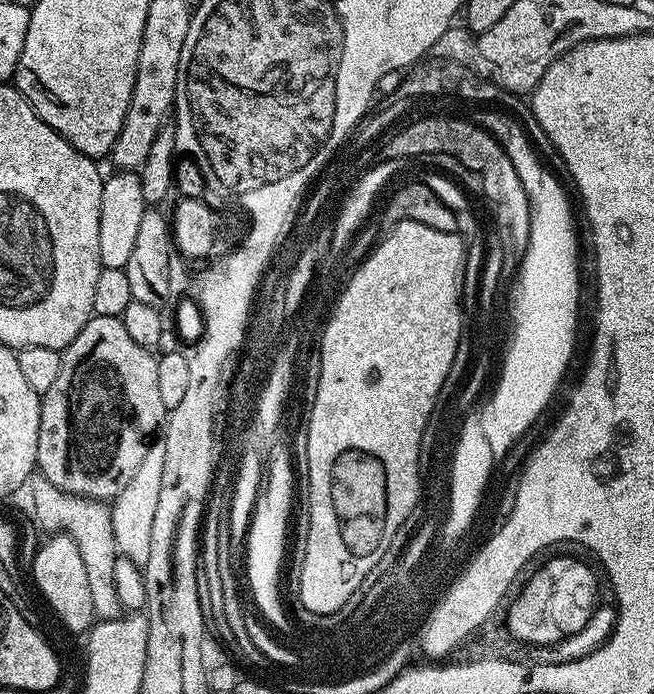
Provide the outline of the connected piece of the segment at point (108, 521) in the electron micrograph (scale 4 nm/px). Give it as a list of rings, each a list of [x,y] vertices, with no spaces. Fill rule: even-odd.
[[[36,478],[31,481],[32,508],[36,516],[44,520],[48,528],[56,528],[61,533],[72,537],[82,554],[82,562],[86,566],[86,578],[90,581],[90,598],[94,602],[96,616],[100,618],[116,618],[121,615],[118,590],[114,590],[114,562],[118,555],[116,539],[112,533],[112,513],[103,503],[86,500],[54,486],[49,480]]]

